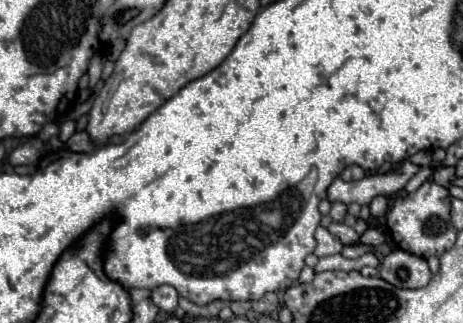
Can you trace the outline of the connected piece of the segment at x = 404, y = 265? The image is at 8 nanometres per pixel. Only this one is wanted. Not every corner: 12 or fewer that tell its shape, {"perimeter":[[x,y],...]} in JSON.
{"perimeter":[[390,252],[380,278],[396,288],[424,288],[424,258]]}

